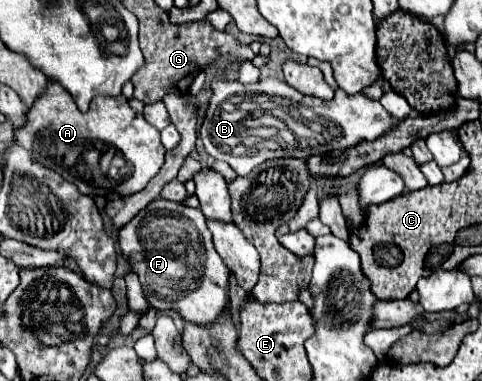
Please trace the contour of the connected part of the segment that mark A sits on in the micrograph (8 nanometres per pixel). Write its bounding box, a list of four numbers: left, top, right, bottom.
[17,81,165,197]

